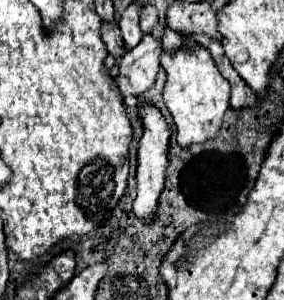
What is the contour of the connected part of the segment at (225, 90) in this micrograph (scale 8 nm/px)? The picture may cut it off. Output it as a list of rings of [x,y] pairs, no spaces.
[[[179,47],[175,51],[161,53],[161,67],[167,73],[167,81],[163,87],[163,101],[175,121],[177,127],[177,141],[179,145],[203,143],[213,139],[221,129],[221,121],[225,111],[229,109],[229,93],[231,85],[215,67],[213,57],[205,47]]]

